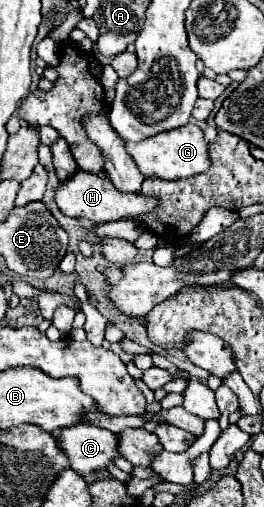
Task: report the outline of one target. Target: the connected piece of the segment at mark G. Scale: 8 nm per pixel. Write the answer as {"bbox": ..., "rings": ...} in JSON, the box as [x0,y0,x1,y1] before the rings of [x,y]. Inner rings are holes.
{"bbox":[127,124,211,180],"rings":[[[187,124],[177,130],[157,134],[153,138],[147,138],[145,142],[137,142],[137,144],[127,142],[127,152],[135,160],[141,174],[147,178],[157,176],[163,180],[181,180],[181,178],[189,178],[195,174],[203,174],[205,170],[211,168],[209,142],[205,140],[203,130],[195,124]]]}

